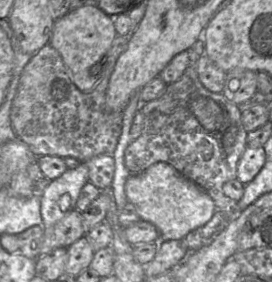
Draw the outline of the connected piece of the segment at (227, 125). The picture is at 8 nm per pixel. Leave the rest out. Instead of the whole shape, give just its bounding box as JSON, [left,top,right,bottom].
[125,54,247,215]

